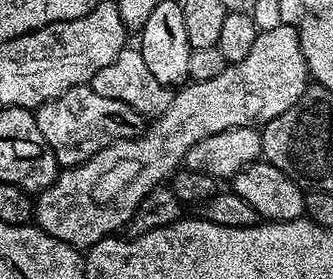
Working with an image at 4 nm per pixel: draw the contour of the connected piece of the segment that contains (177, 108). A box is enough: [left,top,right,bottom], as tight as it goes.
[34,25,310,248]

